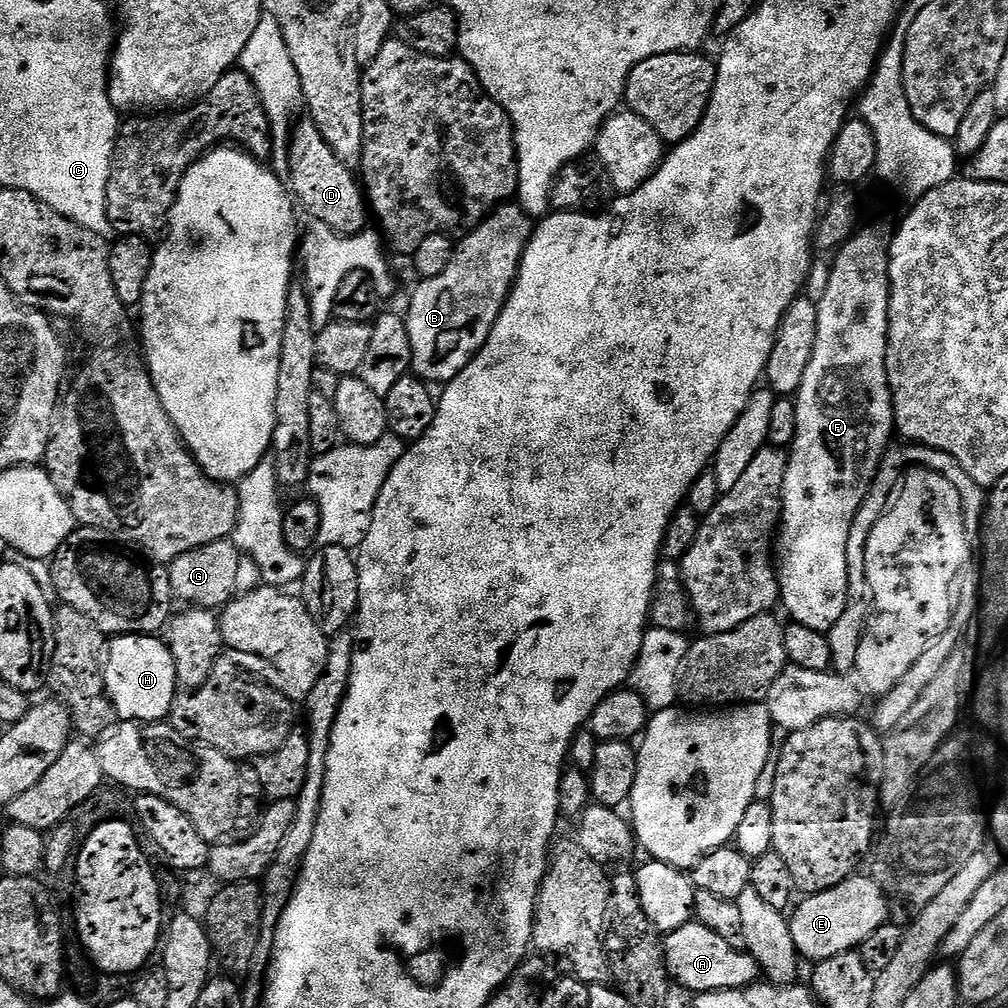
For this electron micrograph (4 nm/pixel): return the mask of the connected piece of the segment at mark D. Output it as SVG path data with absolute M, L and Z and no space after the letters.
M311 118L302 120L293 127L290 143L286 149L288 172L292 175L292 184L290 180L291 191L294 193L299 207L301 209L304 207L313 216L311 218L313 221L323 224L325 228L331 228L334 232L339 232L341 237L355 237L357 234L363 233L366 228L366 225L364 225L364 212L366 216L365 193L362 191L353 169L347 168L341 162L338 154L330 146L330 142L326 142L326 138L322 136L322 130L318 128L315 121Z

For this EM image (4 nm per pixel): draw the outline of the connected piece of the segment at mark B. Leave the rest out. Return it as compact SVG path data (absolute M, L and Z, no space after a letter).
M519 203L501 204L463 237L464 245L457 247L456 257L438 278L417 283L406 319L412 347L411 371L421 380L443 386L476 358L516 283L520 259L530 239L528 223L530 217Z

